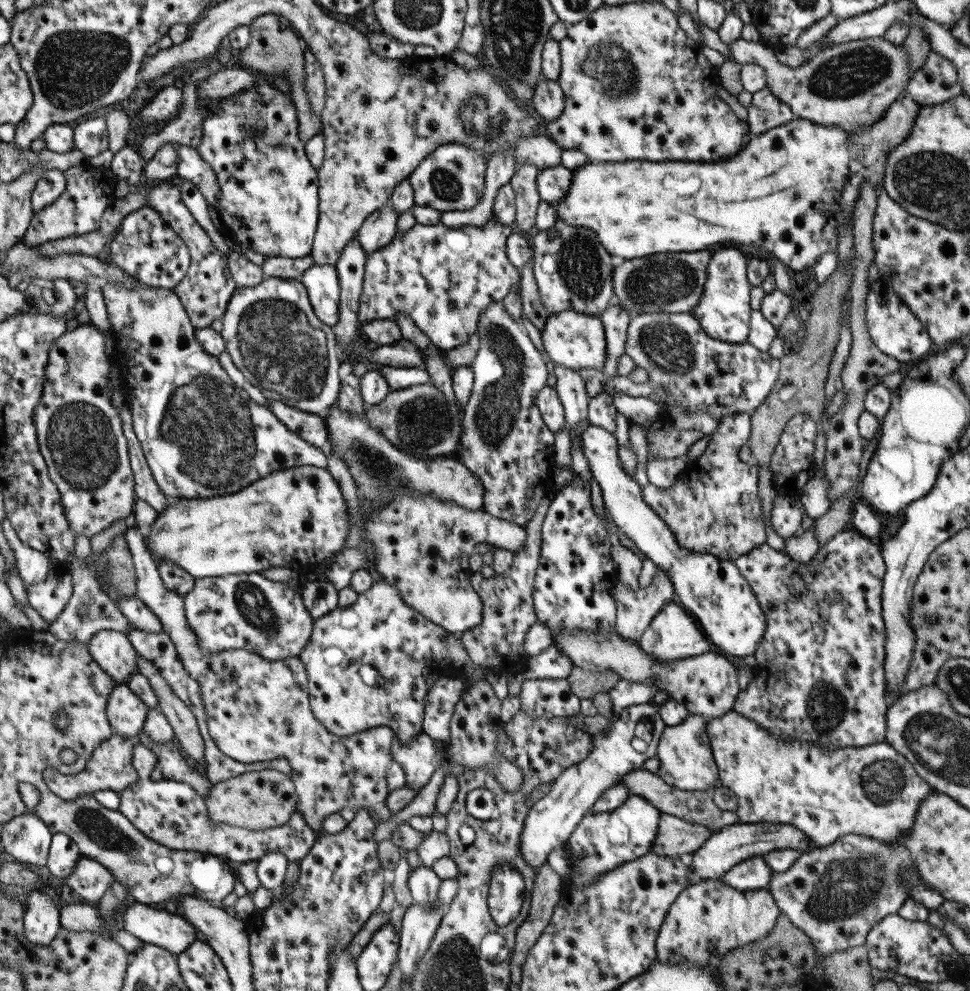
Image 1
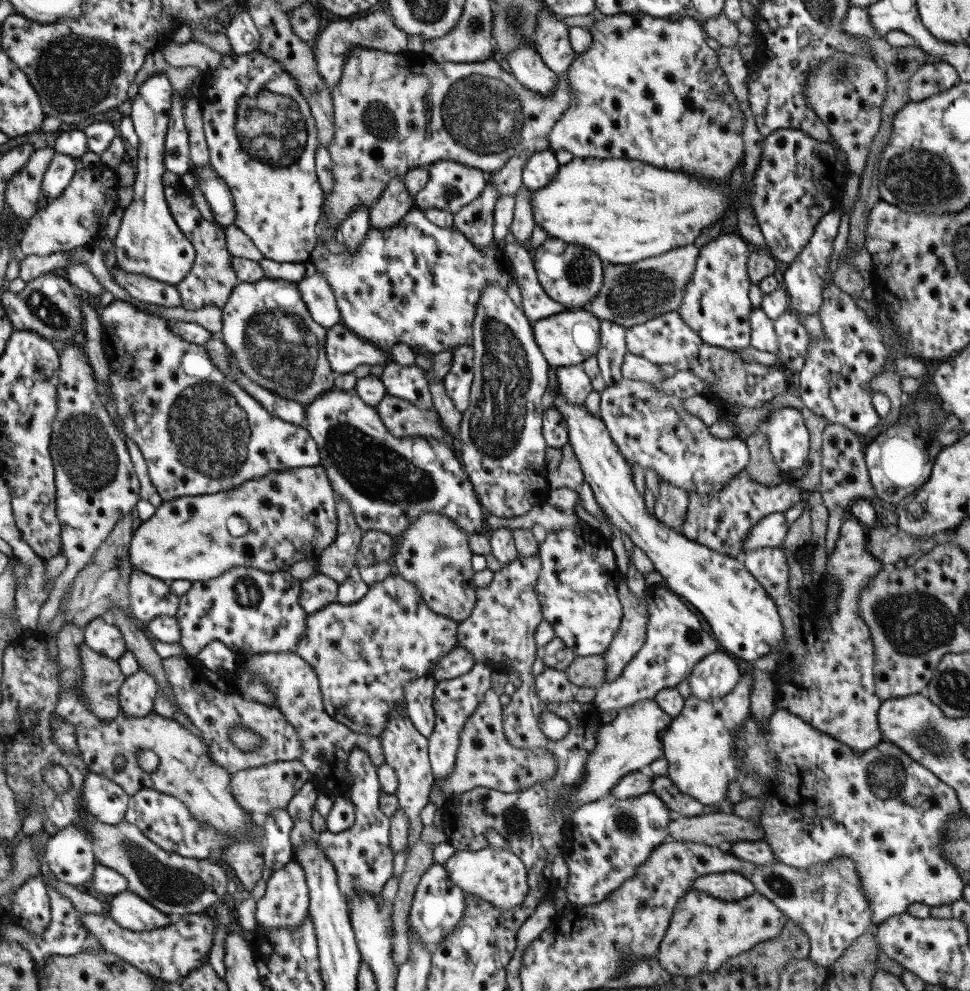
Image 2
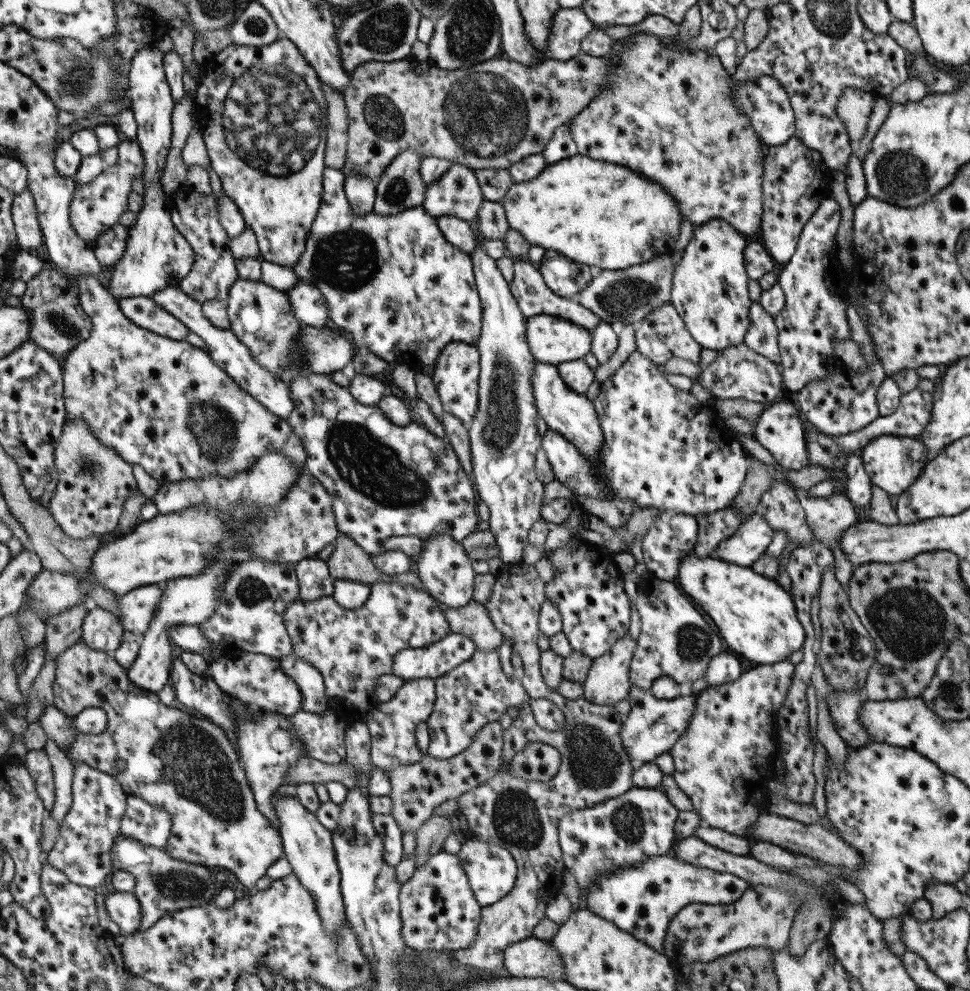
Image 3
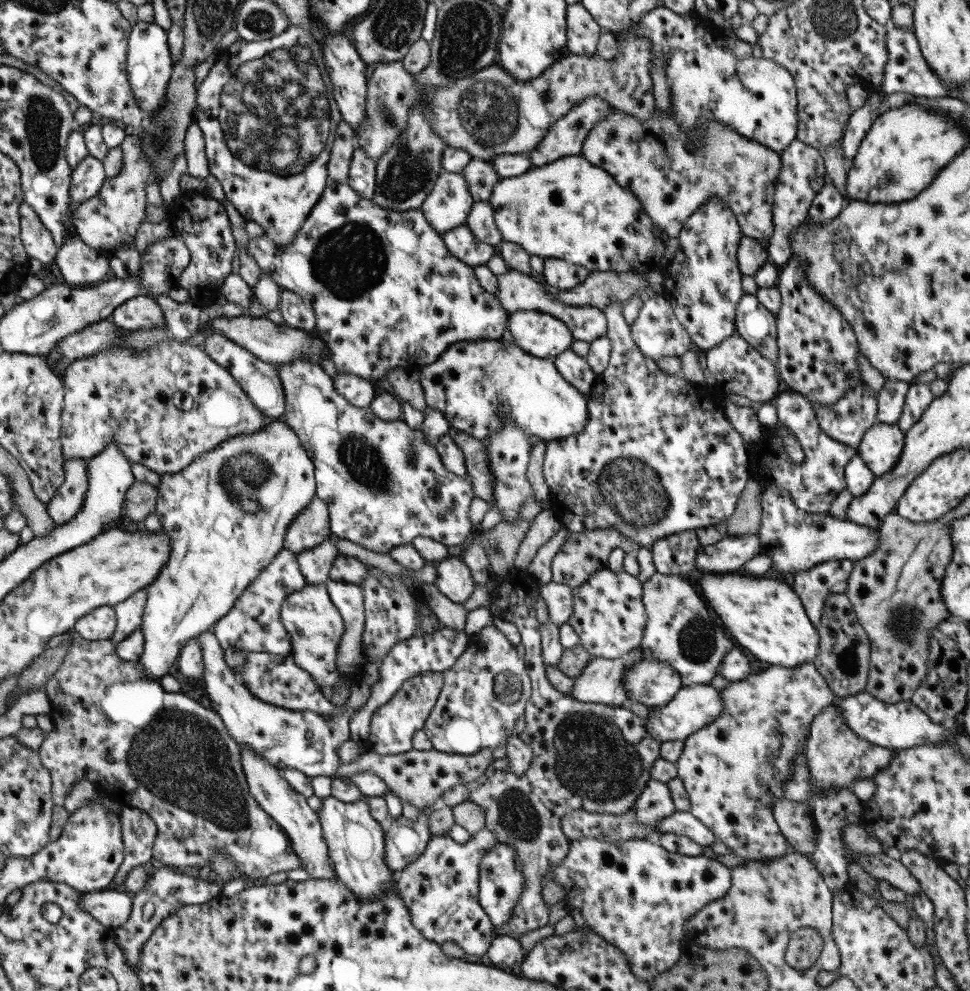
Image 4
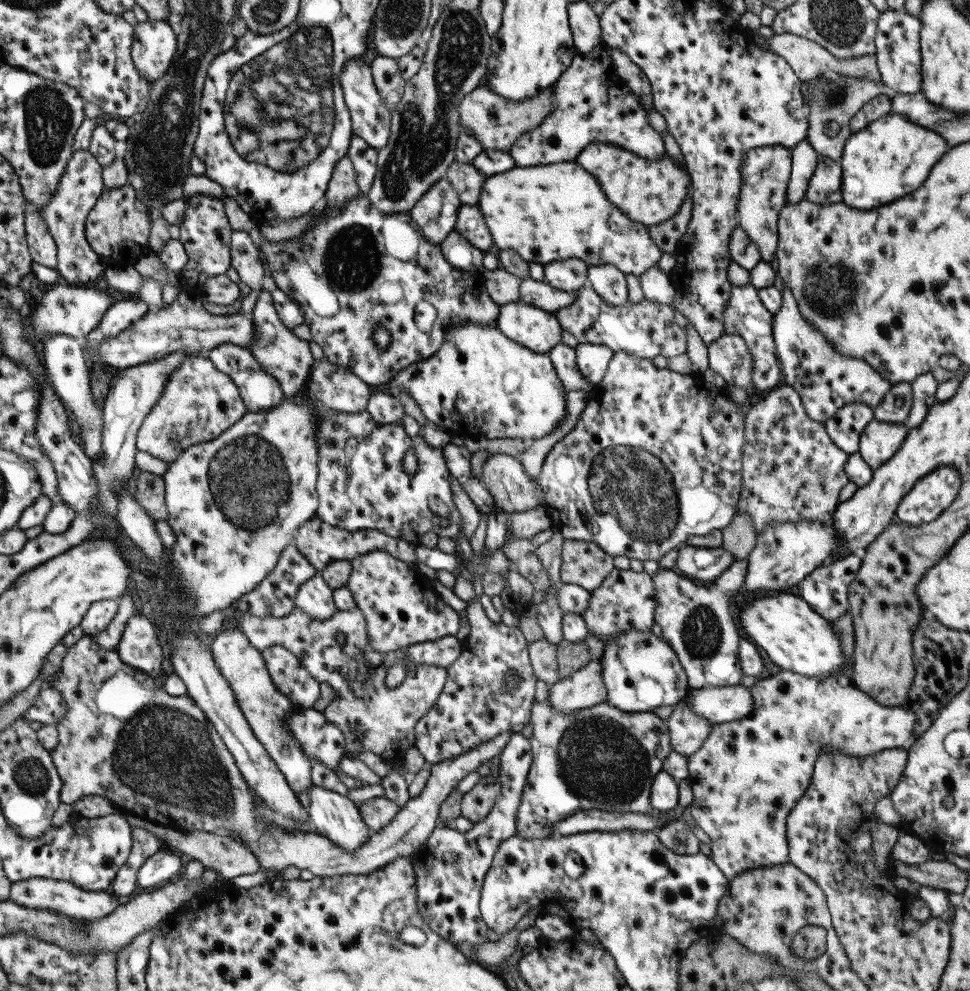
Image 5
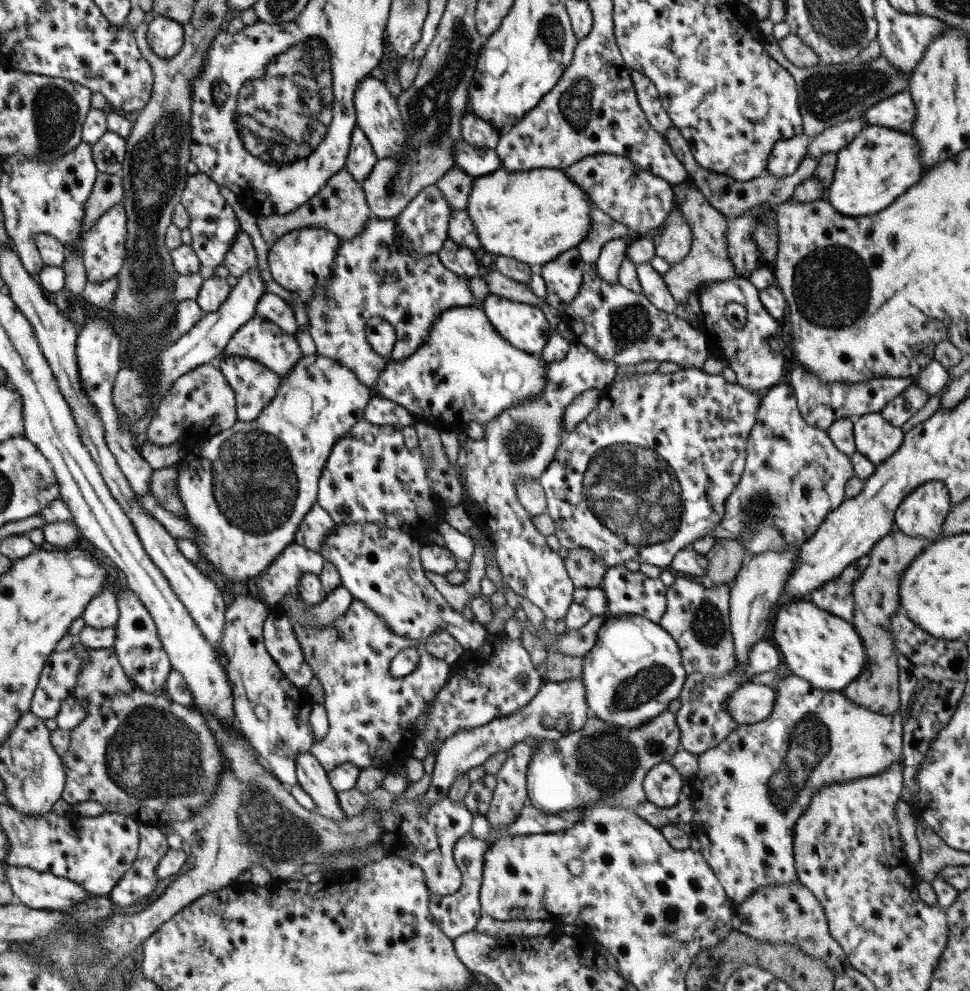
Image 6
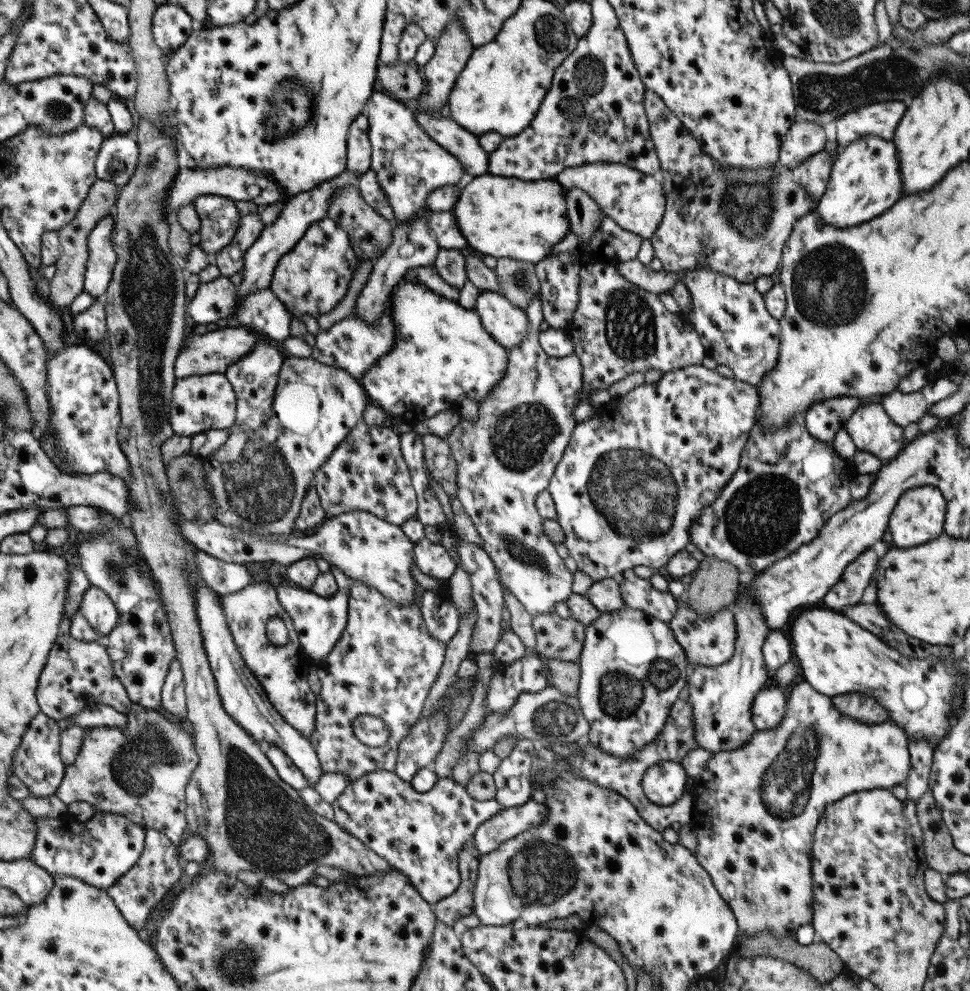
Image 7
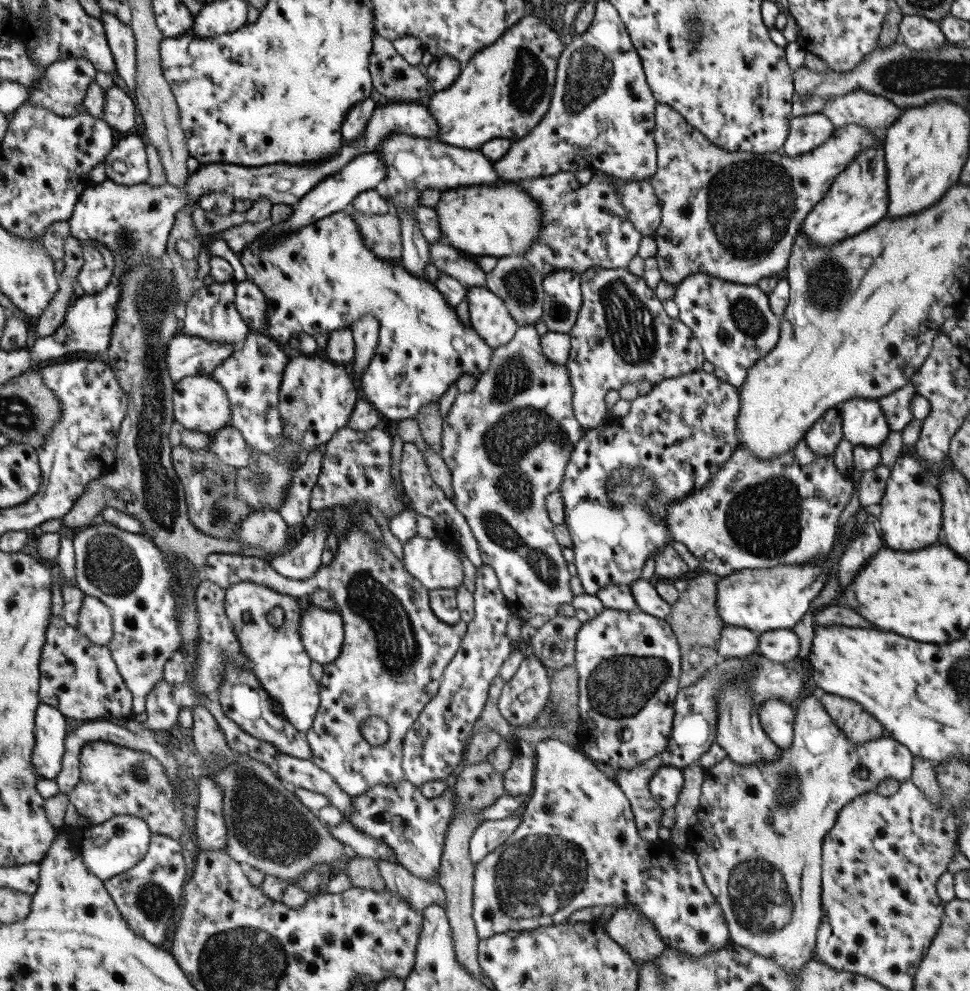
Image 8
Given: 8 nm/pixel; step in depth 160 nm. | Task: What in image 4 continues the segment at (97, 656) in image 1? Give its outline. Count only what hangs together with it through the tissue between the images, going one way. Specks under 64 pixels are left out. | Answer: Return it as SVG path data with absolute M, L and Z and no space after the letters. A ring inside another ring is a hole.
M99 606L92 609L72 626L72 630L76 635L89 641L111 639L114 628L114 611L109 606Z

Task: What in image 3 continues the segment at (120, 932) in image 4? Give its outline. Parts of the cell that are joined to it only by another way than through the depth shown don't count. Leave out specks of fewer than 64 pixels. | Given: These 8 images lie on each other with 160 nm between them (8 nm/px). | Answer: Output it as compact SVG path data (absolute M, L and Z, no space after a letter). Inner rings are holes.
M121 832L117 833L111 847L111 866L132 874L135 879L132 893L140 904L140 923L135 931L145 930L171 911L205 906L214 900L214 870L200 864L173 860L163 850L141 844Z

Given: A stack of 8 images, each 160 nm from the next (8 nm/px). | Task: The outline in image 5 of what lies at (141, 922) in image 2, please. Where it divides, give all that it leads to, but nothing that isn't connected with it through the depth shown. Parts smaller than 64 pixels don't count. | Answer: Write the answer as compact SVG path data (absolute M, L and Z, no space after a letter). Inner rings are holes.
M29 878L14 882L8 898L19 906L54 911L55 913L71 916L73 919L85 918L87 920L101 918L114 912L118 907L117 900L109 891L87 891L61 880L49 880L48 878Z

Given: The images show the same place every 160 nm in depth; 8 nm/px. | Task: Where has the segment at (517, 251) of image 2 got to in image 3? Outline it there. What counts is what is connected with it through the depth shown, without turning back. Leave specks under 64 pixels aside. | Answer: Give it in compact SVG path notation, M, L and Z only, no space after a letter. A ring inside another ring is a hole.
M525 258L515 259L512 262L512 266L513 279L511 283L508 284L508 287L510 288L510 293L513 295L521 314L523 314L525 318L539 314L553 315L562 319L567 319L569 322L575 323L577 326L583 327L589 332L591 332L593 327L599 322L598 317L584 306L581 306L577 301L572 298L563 298L553 294L553 292L545 286L537 267L529 262L529 260Z

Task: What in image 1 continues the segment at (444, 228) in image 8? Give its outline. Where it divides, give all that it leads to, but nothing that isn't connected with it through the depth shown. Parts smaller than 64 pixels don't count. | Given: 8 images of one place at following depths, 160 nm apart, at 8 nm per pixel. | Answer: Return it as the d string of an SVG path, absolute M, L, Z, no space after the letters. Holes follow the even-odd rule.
M909 95L903 98L897 98L885 110L885 114L881 116L881 120L877 124L873 124L867 130L861 130L857 134L847 134L841 128L835 126L819 126L813 122L804 119L789 120L789 122L771 128L763 134L752 136L747 146L739 150L733 157L719 162L648 162L648 161L626 161L626 162L599 162L581 165L581 167L571 172L571 184L566 196L557 202L551 203L551 206L556 210L556 218L565 221L571 226L587 226L589 230L593 230L597 234L597 242L603 246L607 254L611 256L619 256L624 261L634 258L641 258L647 254L659 253L682 253L703 250L710 247L711 244L721 244L717 248L723 247L723 244L729 246L755 246L755 248L765 248L782 262L782 264L792 273L800 272L804 268L811 268L814 266L818 258L829 252L835 250L837 247L837 229L848 222L848 218L852 216L852 210L856 198L859 196L860 184L867 181L868 184L875 188L876 184L882 186L883 169L885 169L885 159L887 155L896 147L905 141L905 137L909 135L915 115L919 113L921 104L913 102Z

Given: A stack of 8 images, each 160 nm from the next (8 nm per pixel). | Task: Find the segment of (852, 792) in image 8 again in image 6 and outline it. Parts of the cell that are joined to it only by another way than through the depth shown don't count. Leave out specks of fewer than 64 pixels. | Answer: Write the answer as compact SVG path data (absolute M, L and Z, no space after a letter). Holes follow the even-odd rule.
M795 675L785 676L779 682L771 684L774 692L774 703L771 714L767 715L765 720L751 725L737 725L721 742L714 747L704 750L697 757L697 770L690 779L688 785L693 789L690 792L690 801L692 802L693 816L690 823L693 824L692 836L700 844L698 853L701 858L710 866L713 874L717 877L719 884L723 887L729 900L732 903L740 903L744 898L753 894L755 890L761 887L785 886L796 879L794 857L793 857L793 831L794 824L799 815L807 808L810 798L822 786L829 783L844 783L856 778L871 776L884 771L902 756L902 722L899 714L893 713L891 716L875 714L869 712L861 706L855 706L842 691L819 690L811 686L809 682Z

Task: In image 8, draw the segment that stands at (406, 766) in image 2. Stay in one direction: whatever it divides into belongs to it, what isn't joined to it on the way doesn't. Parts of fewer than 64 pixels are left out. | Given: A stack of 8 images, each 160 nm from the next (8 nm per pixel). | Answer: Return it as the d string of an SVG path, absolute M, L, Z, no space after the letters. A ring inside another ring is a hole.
M351 526L341 537L339 537L338 547L336 548L336 553L333 558L329 561L329 564L321 564L317 569L317 572L307 579L291 580L289 578L280 576L277 574L276 570L270 567L270 564L265 562L265 558L245 556L243 554L229 554L229 553L211 553L206 556L205 564L202 568L201 573L202 578L209 579L211 583L221 587L225 590L229 586L239 583L239 582L251 582L260 586L265 586L279 594L289 595L291 597L299 597L302 599L307 599L313 593L313 590L327 590L329 596L333 598L335 602L337 612L341 614L341 622L343 625L343 641L341 646L341 651L339 656L335 658L332 663L322 666L322 677L317 682L318 683L318 712L315 714L315 719L313 719L312 726L309 727L305 733L305 740L311 749L311 758L309 762L313 763L315 766L319 767L323 772L326 772L332 778L332 781L343 791L351 797L357 796L358 794L363 794L367 788L373 785L378 785L379 783L395 783L399 782L404 778L404 774L400 765L401 762L401 747L402 740L407 732L407 729L415 723L417 716L421 713L421 710L430 701L430 698L434 696L436 690L438 689L442 672L444 668L449 664L449 661L457 653L459 649L461 640L465 635L466 624L459 621L455 624L445 624L439 621L431 609L429 609L429 596L428 590L425 589L417 579L412 578L407 571L403 568L402 564L393 556L389 549L383 547L382 544L376 544L374 538L370 536L368 532L364 532L362 528L358 526ZM365 718L379 718L387 724L389 728L389 736L383 745L371 746L367 744L361 733L359 732L359 725L365 722Z

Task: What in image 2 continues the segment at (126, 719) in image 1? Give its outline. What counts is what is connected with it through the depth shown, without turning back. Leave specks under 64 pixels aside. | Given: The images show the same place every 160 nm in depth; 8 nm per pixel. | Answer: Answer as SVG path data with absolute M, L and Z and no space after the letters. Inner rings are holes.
M140 668L135 674L124 677L118 690L117 704L127 717L145 717L151 713L156 693L153 677Z

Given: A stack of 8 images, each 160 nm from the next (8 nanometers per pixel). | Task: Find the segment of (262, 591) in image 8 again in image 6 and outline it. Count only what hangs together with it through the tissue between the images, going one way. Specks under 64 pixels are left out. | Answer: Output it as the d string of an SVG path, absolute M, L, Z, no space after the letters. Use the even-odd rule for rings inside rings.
M250 591L244 596L235 597L224 612L225 623L222 630L221 653L224 657L224 673L231 689L236 725L268 771L289 788L296 784L295 759L298 752L309 751L312 740L314 740L311 725L309 725L309 714L313 701L305 689L292 686L275 662L267 655L262 642L262 623L269 614L269 607L261 601L260 597L255 597Z

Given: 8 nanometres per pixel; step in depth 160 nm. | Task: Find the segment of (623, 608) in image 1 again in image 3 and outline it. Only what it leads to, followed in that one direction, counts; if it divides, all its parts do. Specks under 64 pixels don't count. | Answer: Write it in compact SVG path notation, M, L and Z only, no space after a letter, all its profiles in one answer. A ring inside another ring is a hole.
M629 636L615 642L611 650L592 659L581 698L598 705L614 705L626 699L630 690L628 672L635 644Z

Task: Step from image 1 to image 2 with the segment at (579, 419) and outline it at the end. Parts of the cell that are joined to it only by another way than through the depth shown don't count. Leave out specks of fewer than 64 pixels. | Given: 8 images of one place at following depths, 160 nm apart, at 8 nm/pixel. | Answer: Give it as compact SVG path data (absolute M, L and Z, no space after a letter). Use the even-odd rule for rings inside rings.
M581 364L556 367L555 377L558 393L569 404L582 404L592 391L589 378L583 372Z

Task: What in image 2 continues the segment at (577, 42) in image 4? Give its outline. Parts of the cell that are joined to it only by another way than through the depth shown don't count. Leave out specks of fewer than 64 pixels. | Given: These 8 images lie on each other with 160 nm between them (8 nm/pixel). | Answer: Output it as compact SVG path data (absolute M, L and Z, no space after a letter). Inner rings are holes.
M547 8L536 16L533 43L545 66L556 75L564 73L577 56L568 39L568 26Z

